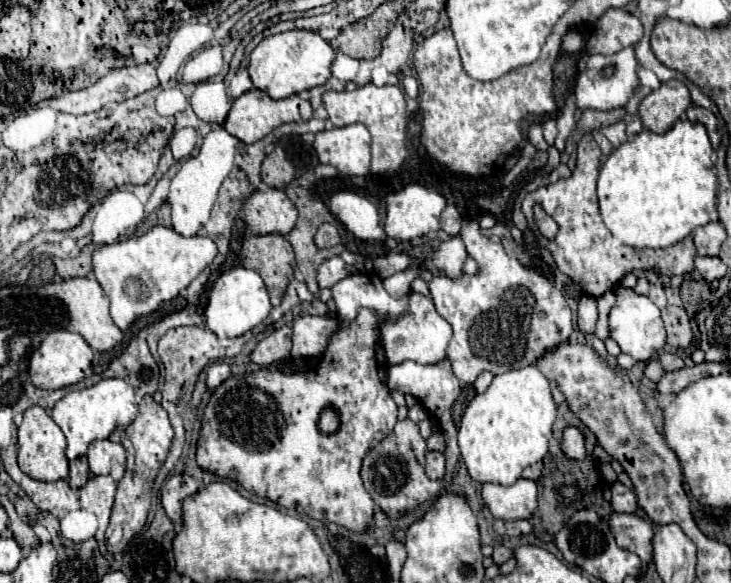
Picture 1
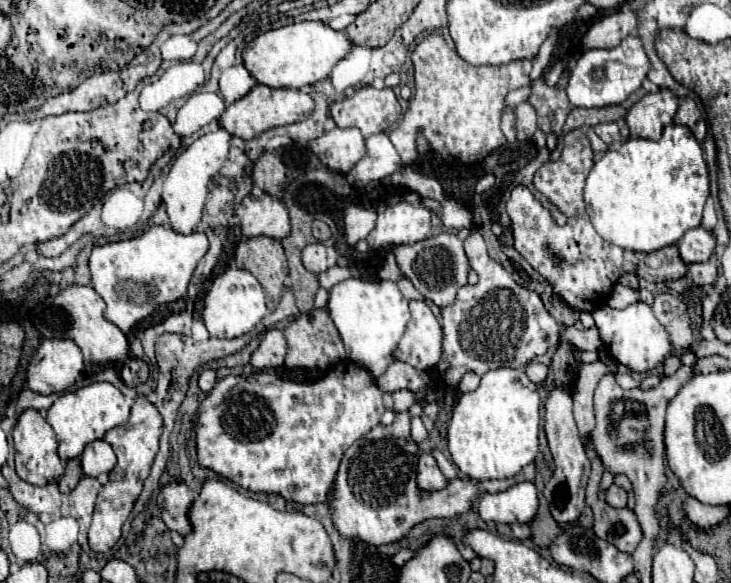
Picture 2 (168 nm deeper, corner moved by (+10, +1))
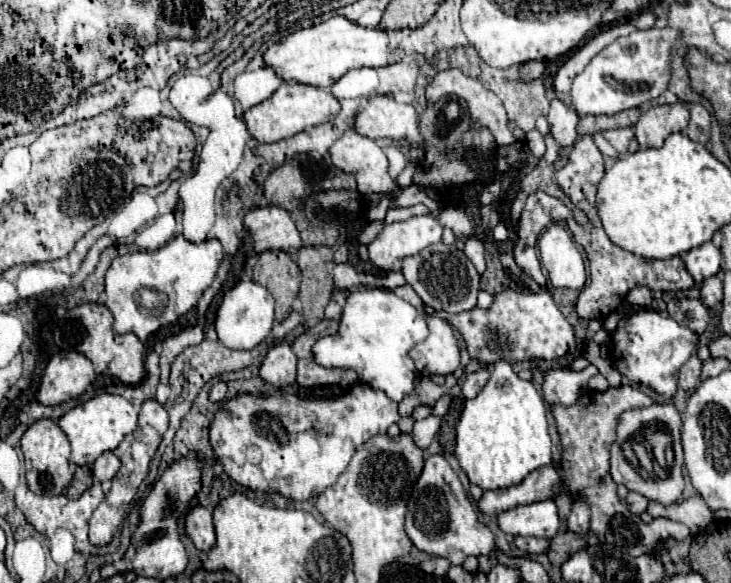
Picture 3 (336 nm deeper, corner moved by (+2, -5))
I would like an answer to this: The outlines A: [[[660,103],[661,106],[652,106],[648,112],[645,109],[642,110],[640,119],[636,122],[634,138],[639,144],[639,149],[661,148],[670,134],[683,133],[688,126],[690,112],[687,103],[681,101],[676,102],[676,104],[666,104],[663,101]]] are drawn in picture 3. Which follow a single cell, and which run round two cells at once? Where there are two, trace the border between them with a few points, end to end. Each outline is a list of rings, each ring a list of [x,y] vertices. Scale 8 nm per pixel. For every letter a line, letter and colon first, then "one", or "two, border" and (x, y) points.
A: one

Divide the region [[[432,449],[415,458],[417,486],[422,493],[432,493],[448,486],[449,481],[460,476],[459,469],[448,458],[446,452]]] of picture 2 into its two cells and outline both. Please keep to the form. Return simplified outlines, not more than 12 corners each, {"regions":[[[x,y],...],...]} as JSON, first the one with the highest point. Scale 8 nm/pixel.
{"regions":[[[432,449],[438,467],[449,481],[460,476],[446,452]],[[430,451],[415,458],[417,486],[422,493],[446,488],[444,477]]]}

